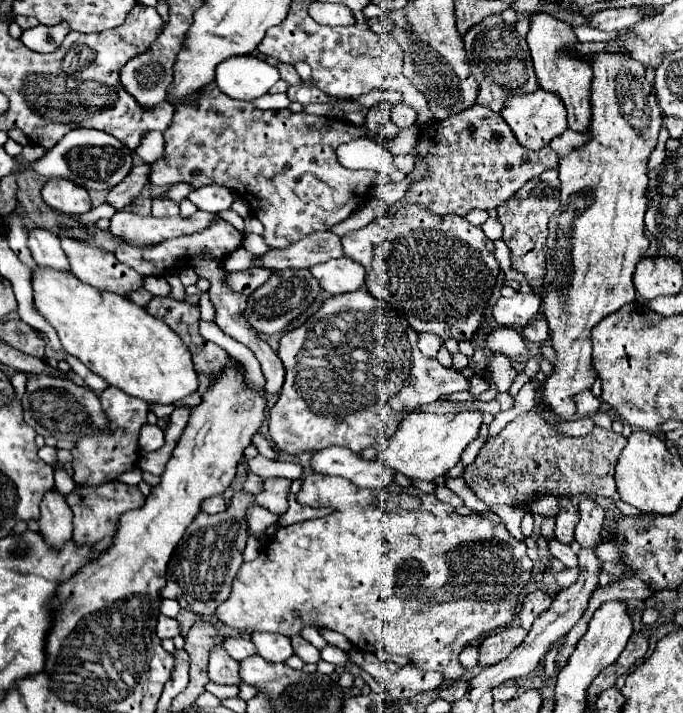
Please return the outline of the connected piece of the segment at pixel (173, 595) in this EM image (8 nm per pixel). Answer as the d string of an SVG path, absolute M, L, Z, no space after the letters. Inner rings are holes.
M269 477L263 481L263 491L253 495L247 491L237 491L225 513L217 513L207 517L207 513L199 513L195 521L189 525L183 541L175 549L169 565L167 565L167 585L161 589L165 599L177 599L181 609L193 611L197 615L213 615L215 609L231 595L231 583L243 565L243 549L249 537L247 527L247 511L253 505L265 507L275 513L287 511L287 489L279 489L279 477Z

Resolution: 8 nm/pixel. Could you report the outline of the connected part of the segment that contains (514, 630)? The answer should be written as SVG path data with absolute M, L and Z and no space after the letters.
M511 625L499 635L489 635L479 647L479 665L495 665L501 659L509 657L509 653L521 645L525 635L527 633L519 625Z

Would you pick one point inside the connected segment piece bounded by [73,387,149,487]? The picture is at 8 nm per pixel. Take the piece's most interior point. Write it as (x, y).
(97, 460)

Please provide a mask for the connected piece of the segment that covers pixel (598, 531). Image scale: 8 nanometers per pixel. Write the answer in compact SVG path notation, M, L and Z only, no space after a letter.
M583 499L579 503L579 515L581 519L575 529L575 541L583 549L593 549L603 541L605 511L593 499Z

